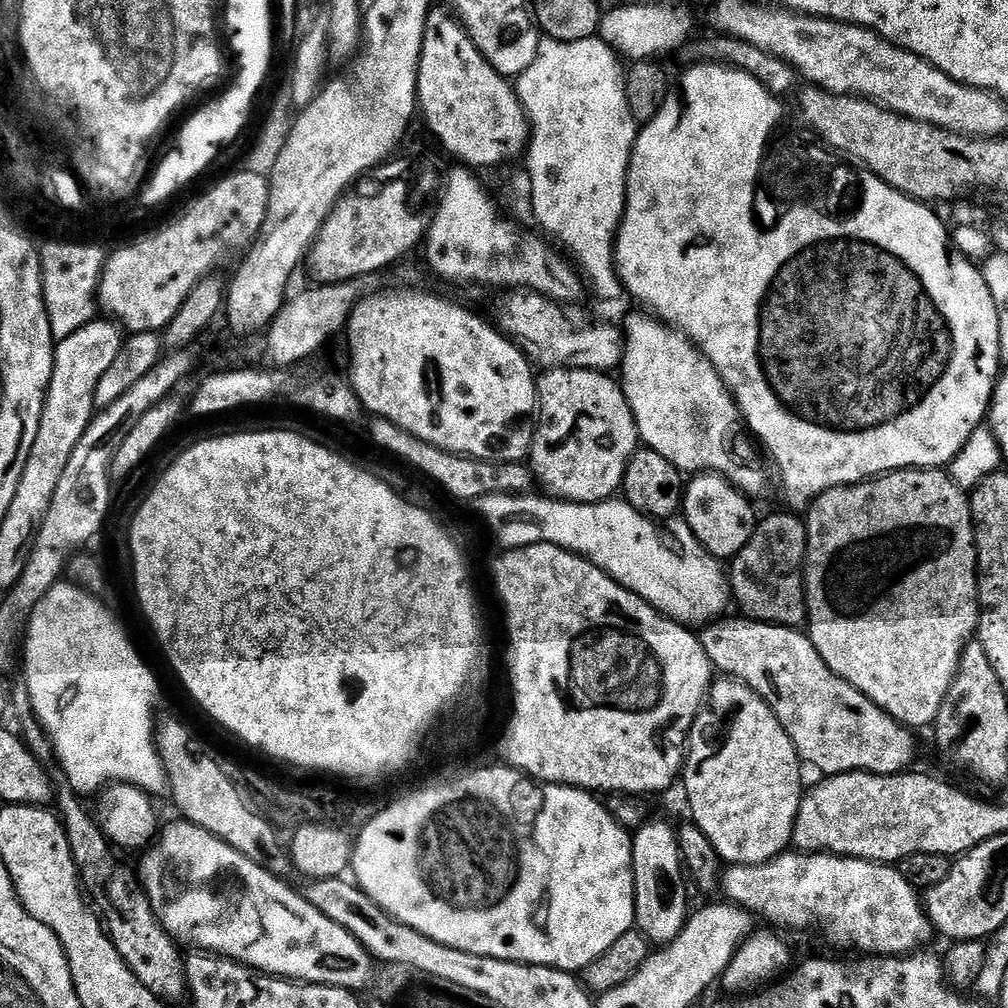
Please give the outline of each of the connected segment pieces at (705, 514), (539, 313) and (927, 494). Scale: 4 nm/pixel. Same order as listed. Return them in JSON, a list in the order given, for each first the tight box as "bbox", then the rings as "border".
[{"bbox":[682,473,758,560],"border":[[[699,473],[691,477],[682,494],[682,516],[691,532],[712,556],[720,560],[733,559],[753,536],[758,523],[749,497],[733,487],[721,473]]]},{"bbox":[499,290,624,374],"border":[[[512,290],[505,296],[508,297],[500,304],[499,327],[513,341],[519,342],[529,361],[540,363],[541,369],[561,368],[573,362],[577,368],[605,374],[619,369],[624,359],[624,341],[617,325],[615,328],[612,324],[591,324],[582,309],[531,290]]]},{"bbox":[804,468,980,730],"border":[[[901,468],[899,472],[886,472],[860,484],[843,484],[826,490],[812,501],[807,512],[808,553],[804,559],[804,591],[808,598],[806,635],[812,639],[818,654],[822,654],[822,662],[901,724],[913,730],[927,724],[928,727],[935,725],[942,702],[956,677],[964,647],[977,635],[980,627],[980,602],[976,595],[976,527],[972,521],[969,493],[947,471]]]}]

